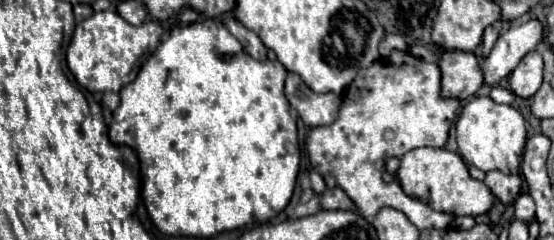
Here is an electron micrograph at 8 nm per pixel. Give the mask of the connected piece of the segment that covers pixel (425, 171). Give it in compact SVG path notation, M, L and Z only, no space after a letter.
M416 148L400 158L400 168L396 172L402 190L416 200L428 202L430 208L440 212L454 212L456 216L480 216L488 212L494 204L494 196L484 182L472 180L464 160L446 148Z

